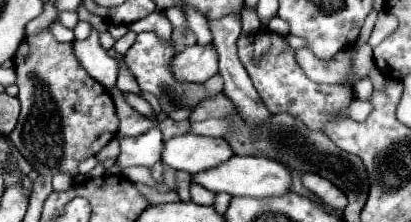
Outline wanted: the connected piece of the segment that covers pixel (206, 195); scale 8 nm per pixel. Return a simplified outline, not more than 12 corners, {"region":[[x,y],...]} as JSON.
{"region":[[191,183],[191,201],[213,205],[215,193]]}

